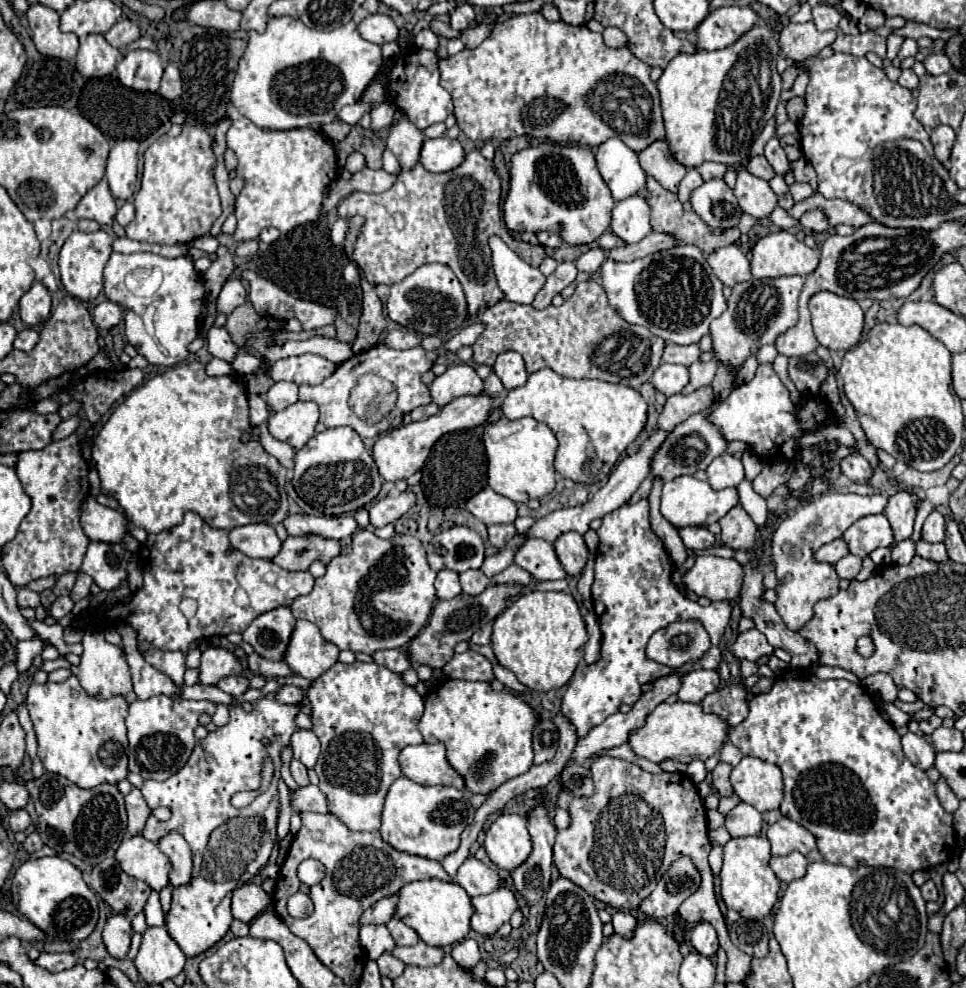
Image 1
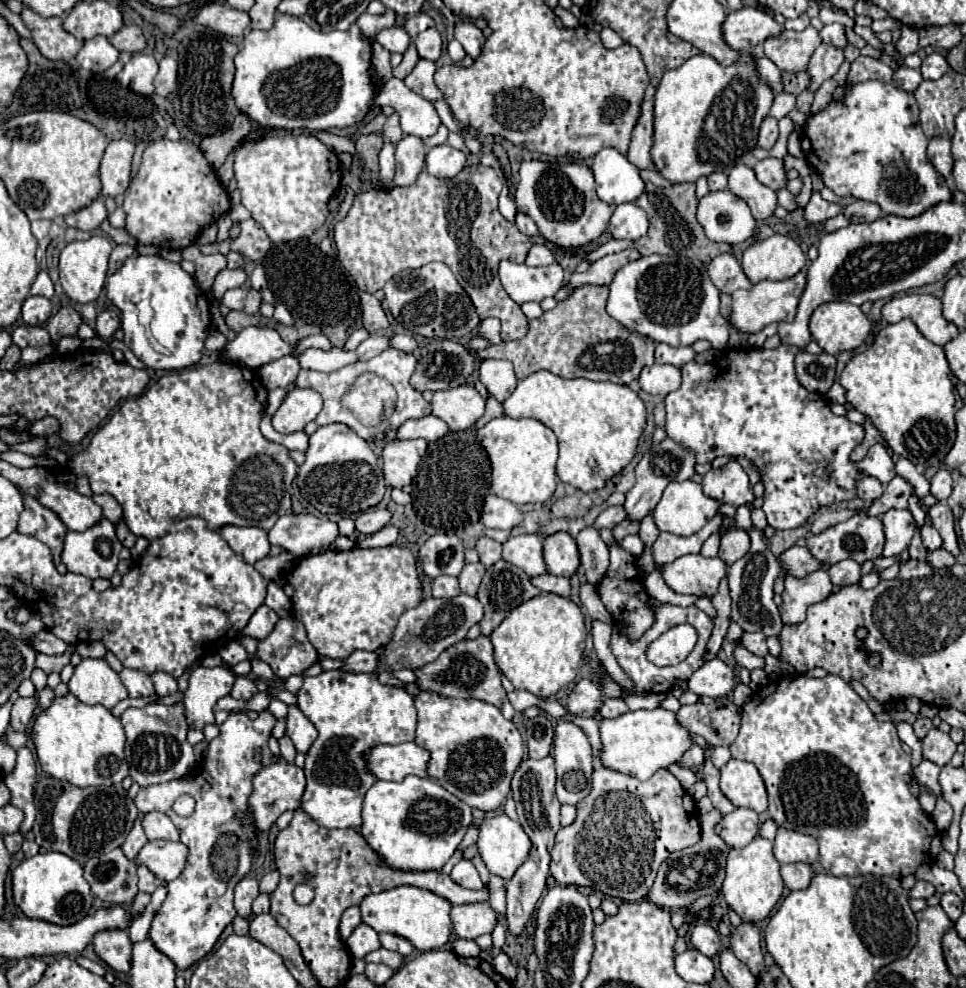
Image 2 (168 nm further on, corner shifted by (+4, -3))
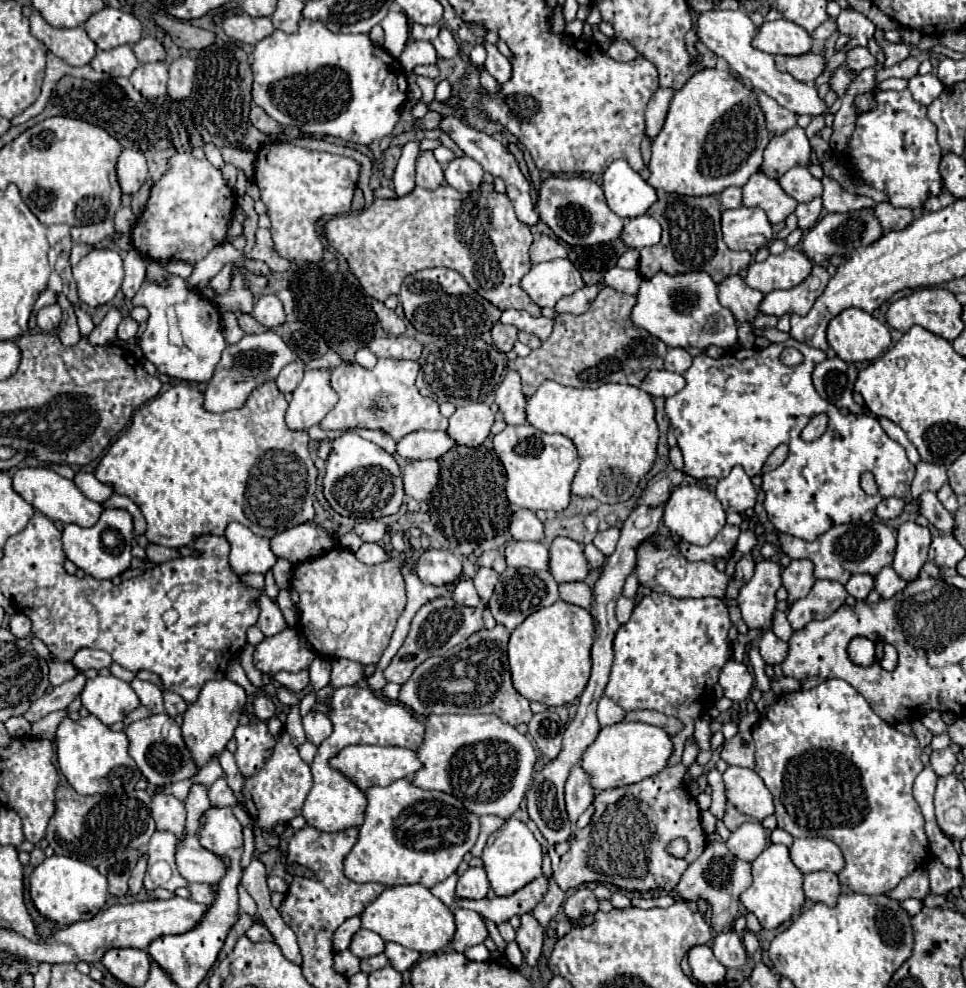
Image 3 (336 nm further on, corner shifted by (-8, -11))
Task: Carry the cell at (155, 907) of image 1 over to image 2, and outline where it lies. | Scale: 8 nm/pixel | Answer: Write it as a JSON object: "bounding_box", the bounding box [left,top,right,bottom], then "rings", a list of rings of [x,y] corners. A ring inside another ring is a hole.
{"bounding_box":[137,865,161,893],"rings":[[[147,865],[137,867],[137,877],[139,877],[139,891],[153,893],[161,885],[161,879],[157,879],[155,873]]]}

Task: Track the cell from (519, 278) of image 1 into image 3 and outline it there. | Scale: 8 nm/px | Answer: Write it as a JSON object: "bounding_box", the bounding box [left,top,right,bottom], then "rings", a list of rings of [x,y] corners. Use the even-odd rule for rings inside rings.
{"bounding_box":[521,259,585,307],"rings":[[[553,259],[547,263],[537,263],[521,279],[523,291],[539,307],[555,307],[555,303],[561,297],[571,295],[583,285],[585,283],[581,281],[579,271],[569,259]]]}

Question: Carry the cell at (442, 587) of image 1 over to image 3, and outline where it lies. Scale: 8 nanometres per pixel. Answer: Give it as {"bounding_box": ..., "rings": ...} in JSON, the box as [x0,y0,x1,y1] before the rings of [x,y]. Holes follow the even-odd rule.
{"bounding_box":[451,581,479,607],"rings":[[[461,581],[455,585],[455,589],[451,591],[451,597],[455,599],[455,603],[459,605],[467,605],[467,607],[475,607],[479,605],[479,595],[473,587],[473,581]]]}

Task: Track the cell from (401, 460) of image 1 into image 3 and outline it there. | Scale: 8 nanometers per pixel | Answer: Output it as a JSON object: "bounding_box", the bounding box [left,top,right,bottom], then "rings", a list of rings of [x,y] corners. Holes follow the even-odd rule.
{"bounding_box":[401,459,439,501],"rings":[[[415,459],[401,471],[401,475],[405,493],[415,501],[425,501],[437,485],[439,463],[435,459]]]}

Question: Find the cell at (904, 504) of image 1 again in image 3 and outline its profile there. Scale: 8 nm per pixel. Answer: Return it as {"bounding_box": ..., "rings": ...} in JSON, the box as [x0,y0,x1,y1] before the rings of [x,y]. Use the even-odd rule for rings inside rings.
{"bounding_box":[893,521,931,581],"rings":[[[907,521],[899,527],[893,569],[905,581],[911,581],[919,575],[923,563],[927,561],[929,543],[931,543],[931,535],[929,535],[927,527],[917,525],[915,521]]]}

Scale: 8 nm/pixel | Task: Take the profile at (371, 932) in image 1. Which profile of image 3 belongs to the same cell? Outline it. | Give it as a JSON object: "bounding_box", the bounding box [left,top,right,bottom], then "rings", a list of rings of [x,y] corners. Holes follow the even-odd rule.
{"bounding_box":[349,929,385,959],"rings":[[[359,929],[351,941],[351,947],[349,947],[349,951],[353,955],[357,955],[359,959],[379,955],[379,953],[383,953],[383,949],[385,949],[385,941],[369,929]]]}

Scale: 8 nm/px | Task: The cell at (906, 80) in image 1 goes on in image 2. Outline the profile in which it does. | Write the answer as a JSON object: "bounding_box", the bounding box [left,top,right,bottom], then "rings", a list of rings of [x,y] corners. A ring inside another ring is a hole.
{"bounding_box":[893,67,923,93],"rings":[[[899,67],[897,71],[895,71],[895,75],[893,75],[893,81],[903,89],[903,91],[909,91],[909,93],[913,93],[919,85],[921,85],[921,81],[923,81],[923,77],[921,77],[921,71],[919,69],[909,69],[909,67]]]}

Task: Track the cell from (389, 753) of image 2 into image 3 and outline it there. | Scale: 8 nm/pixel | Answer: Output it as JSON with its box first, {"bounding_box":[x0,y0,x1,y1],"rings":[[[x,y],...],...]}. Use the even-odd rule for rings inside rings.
{"bounding_box":[331,745,423,791],"rings":[[[351,745],[351,747],[345,747],[337,757],[331,759],[331,767],[345,773],[353,783],[357,783],[363,791],[367,791],[367,787],[387,785],[387,783],[393,783],[395,779],[403,779],[403,777],[411,779],[411,775],[415,775],[415,771],[419,771],[419,767],[423,767],[423,763],[419,763],[419,757],[411,749]]]}

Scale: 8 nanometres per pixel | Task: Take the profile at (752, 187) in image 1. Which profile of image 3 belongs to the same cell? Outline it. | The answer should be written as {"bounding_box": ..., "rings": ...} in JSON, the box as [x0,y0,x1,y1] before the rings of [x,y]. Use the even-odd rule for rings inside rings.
{"bounding_box":[743,171,797,225],"rings":[[[757,171],[743,185],[743,205],[763,209],[769,221],[775,225],[785,221],[795,211],[797,201],[783,193],[777,179],[771,179]]]}

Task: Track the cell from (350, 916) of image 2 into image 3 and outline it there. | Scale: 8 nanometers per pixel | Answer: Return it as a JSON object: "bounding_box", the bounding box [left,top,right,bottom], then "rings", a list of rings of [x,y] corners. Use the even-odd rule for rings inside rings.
{"bounding_box":[333,917,361,951],"rings":[[[359,917],[347,919],[347,921],[337,929],[337,933],[335,933],[335,937],[333,937],[335,951],[345,951],[345,949],[349,949],[351,939],[353,939],[355,931],[359,931],[359,929],[361,929],[361,919],[359,919]]]}

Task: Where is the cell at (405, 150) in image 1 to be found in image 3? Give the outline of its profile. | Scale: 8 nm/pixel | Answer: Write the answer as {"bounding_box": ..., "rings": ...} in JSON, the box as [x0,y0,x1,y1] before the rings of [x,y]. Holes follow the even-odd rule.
{"bounding_box":[417,151,443,189],"rings":[[[421,151],[417,159],[417,185],[423,189],[435,189],[443,183],[443,169],[431,151]]]}

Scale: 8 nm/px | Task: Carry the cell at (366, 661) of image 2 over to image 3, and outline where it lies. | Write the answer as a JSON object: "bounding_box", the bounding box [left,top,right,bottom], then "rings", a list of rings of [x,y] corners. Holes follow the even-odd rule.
{"bounding_box":[331,659,365,687],"rings":[[[335,659],[333,671],[331,671],[331,685],[343,687],[343,685],[355,685],[361,679],[365,679],[365,665],[349,661],[349,659]]]}

